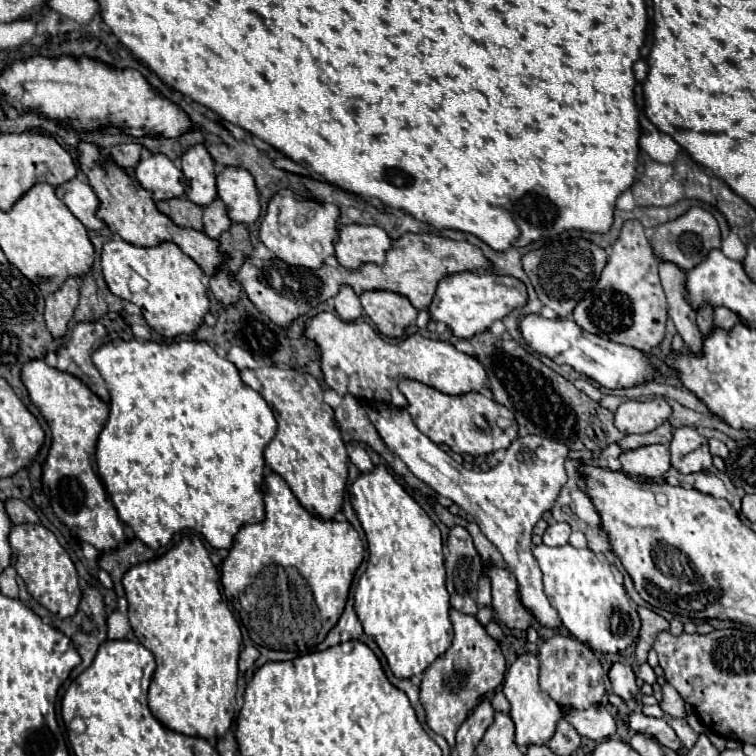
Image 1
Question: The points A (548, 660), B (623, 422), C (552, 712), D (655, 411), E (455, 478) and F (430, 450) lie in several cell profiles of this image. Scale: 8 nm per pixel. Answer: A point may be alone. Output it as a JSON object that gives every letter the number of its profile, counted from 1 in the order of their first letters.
{"A":1,"B":2,"C":3,"D":2,"E":4,"F":4}

